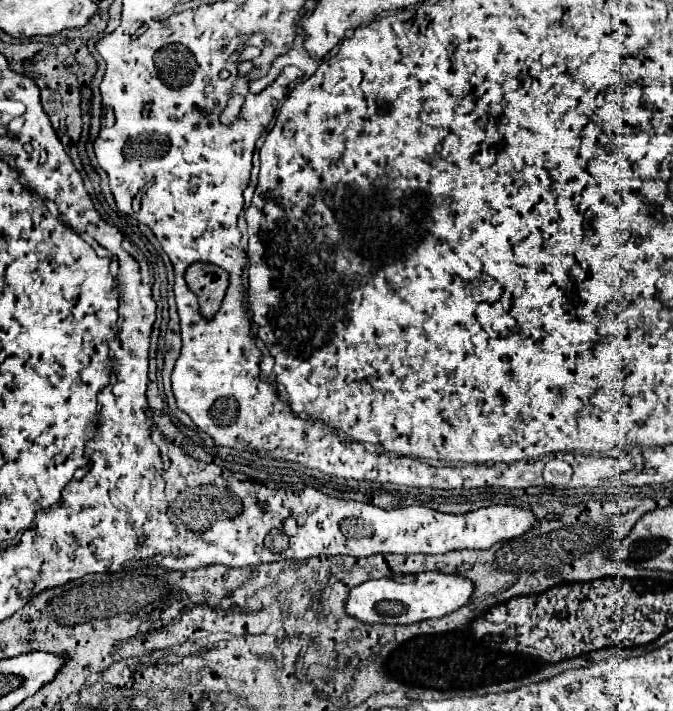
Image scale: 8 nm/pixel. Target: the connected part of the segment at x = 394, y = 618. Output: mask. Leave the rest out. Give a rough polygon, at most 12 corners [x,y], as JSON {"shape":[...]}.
{"shape":[[421,572],[367,580],[345,612],[413,624],[467,604],[473,584]]}

